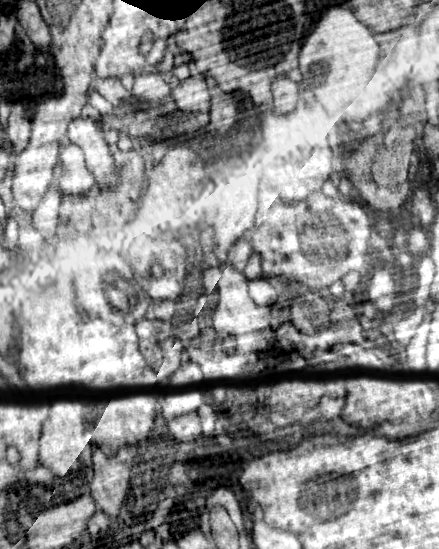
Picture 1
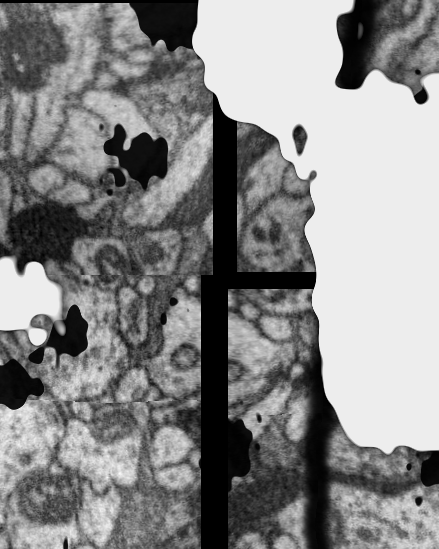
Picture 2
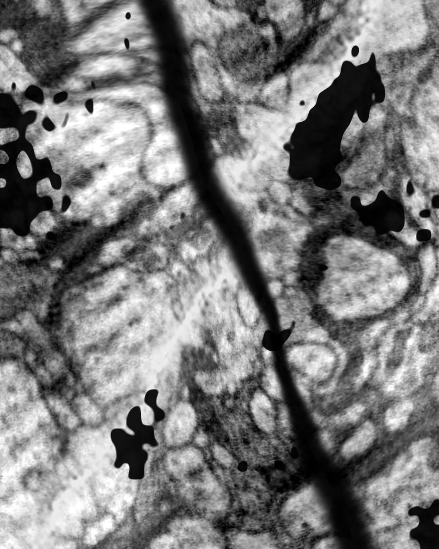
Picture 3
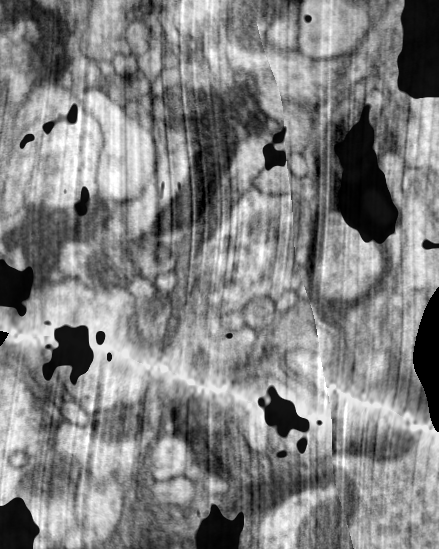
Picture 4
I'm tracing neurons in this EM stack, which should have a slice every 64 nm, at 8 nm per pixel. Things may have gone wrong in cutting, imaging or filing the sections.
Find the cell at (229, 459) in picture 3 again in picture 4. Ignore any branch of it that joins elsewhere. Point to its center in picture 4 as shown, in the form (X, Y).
(215, 484)

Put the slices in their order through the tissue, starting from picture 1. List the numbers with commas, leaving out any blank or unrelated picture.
1, 2, 4, 3

